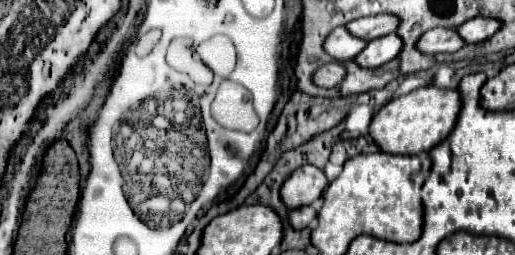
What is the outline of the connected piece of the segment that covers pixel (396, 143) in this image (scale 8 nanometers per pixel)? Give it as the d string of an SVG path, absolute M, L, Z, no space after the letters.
M424 86L412 90L410 94L396 96L384 108L376 112L370 124L370 134L382 152L390 154L418 154L430 152L442 140L450 136L456 126L458 114L462 110L462 94L458 88L438 88Z

